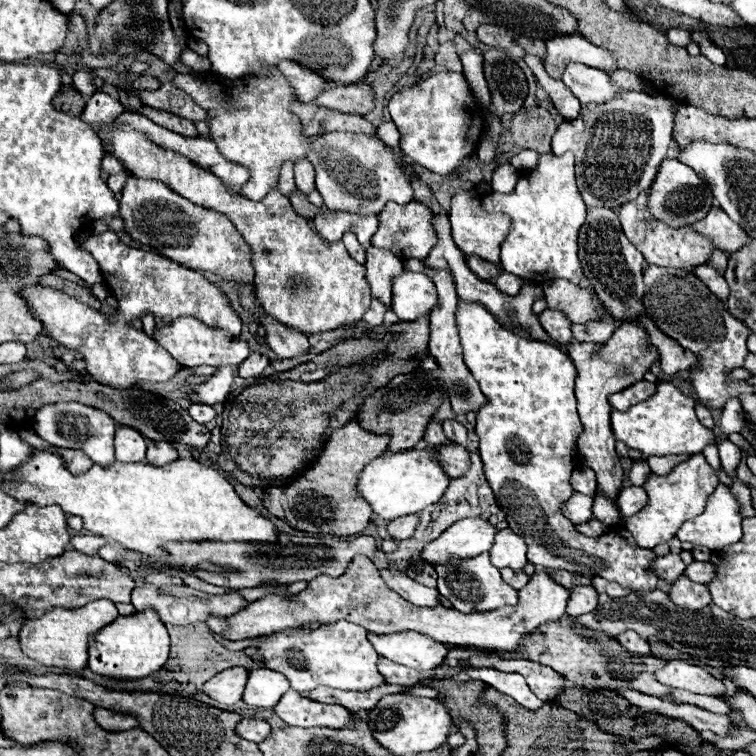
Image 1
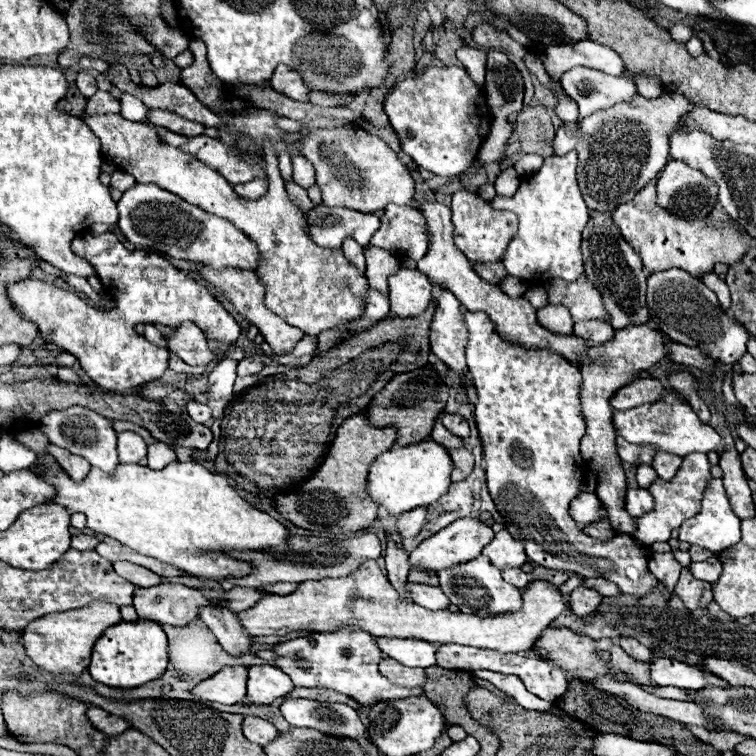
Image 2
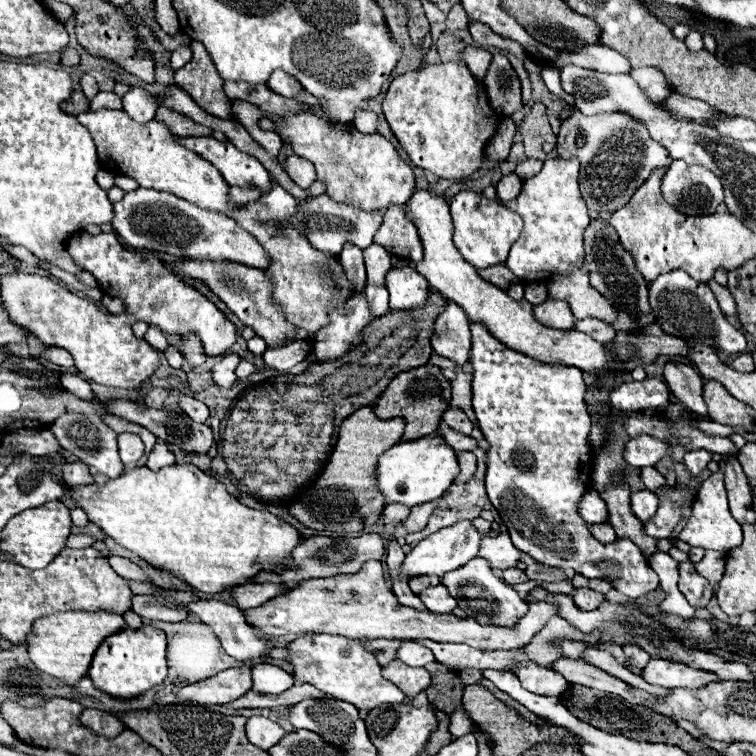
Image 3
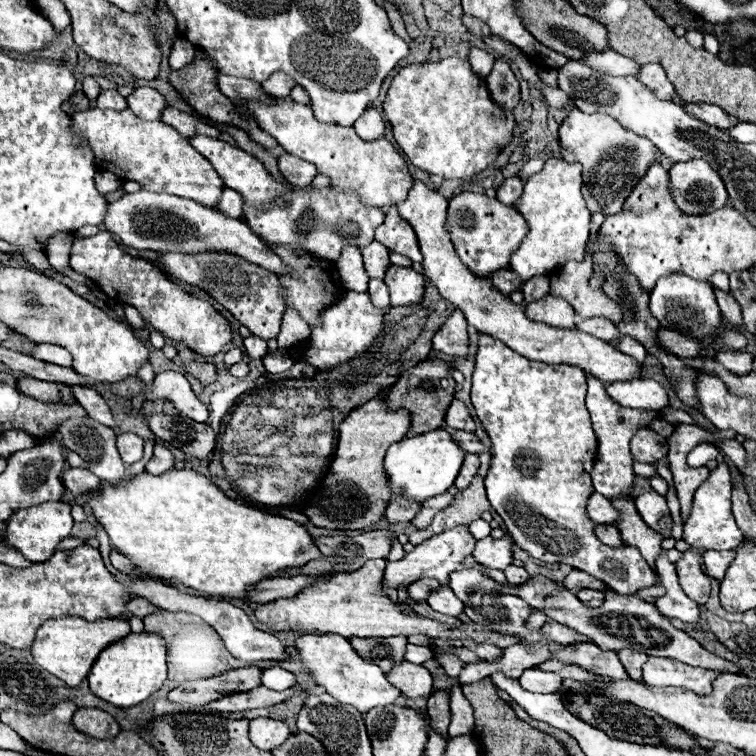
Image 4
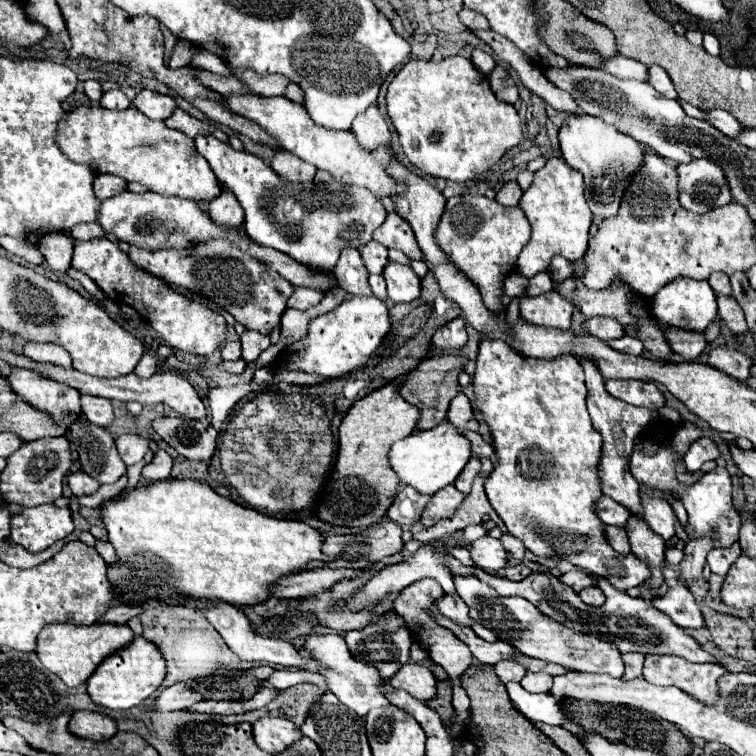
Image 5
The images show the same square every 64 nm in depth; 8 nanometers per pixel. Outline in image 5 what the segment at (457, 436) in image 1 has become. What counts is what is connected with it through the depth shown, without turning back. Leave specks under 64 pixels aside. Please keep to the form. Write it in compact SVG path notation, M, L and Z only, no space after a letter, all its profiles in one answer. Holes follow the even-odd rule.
M458 394L450 402L448 420L452 420L452 424L460 424L460 428L464 430L478 430L478 420L474 418L474 410L466 394Z

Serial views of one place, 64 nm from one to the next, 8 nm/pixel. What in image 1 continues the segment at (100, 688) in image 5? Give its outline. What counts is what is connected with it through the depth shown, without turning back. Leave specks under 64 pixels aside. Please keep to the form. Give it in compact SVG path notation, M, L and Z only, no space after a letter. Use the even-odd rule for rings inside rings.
M136 612L134 616L118 616L114 624L108 624L96 632L90 640L88 668L94 674L116 680L138 680L158 672L168 660L168 632L156 612Z

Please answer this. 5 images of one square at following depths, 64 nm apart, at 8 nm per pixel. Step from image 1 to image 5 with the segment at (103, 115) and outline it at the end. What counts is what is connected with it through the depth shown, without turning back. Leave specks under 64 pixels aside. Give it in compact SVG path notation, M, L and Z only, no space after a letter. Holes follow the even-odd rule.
M108 90L108 92L104 92L104 96L100 100L100 106L110 108L110 110L126 110L130 104L132 102L120 90Z

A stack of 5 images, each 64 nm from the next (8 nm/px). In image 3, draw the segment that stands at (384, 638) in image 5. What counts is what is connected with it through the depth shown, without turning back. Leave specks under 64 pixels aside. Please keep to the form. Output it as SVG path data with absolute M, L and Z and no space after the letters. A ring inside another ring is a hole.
M380 638L380 640L368 640L368 642L364 644L364 648L368 648L368 652L372 652L372 654L376 656L376 662L378 662L380 666L386 666L388 662L392 662L392 660L398 658L398 656L396 656L396 650L400 648L402 642L404 642L404 640L400 640L400 638L392 638L392 640Z

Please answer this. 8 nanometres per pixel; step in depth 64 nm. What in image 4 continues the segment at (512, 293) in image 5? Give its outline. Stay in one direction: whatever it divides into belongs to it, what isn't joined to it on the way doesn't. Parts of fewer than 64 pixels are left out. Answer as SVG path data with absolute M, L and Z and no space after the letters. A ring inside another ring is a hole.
M508 268L492 274L490 280L494 282L494 288L500 290L504 296L510 296L512 292L522 290L522 286L524 286L524 280L522 280L520 276L516 276L516 272L512 272L512 270L508 270Z

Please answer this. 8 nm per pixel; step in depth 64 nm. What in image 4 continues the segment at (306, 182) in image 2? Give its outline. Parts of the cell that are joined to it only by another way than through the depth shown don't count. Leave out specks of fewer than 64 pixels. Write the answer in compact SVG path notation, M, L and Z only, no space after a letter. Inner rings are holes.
M292 154L278 156L278 170L282 172L282 176L292 186L298 186L298 188L310 186L312 180L314 180L314 176L318 174L316 168L314 168L314 164L304 162L304 160L300 160L298 156L292 156Z

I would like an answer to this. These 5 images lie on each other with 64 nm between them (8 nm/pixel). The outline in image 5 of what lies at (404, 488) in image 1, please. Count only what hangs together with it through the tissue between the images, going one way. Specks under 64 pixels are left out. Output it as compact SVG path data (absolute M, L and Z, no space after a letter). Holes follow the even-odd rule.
M444 422L430 430L418 430L418 432L410 434L408 438L394 442L394 446L390 450L390 464L396 470L400 484L410 484L418 492L436 494L440 488L454 484L458 474L468 464L470 456L472 456L470 440L466 436L462 436L454 424Z

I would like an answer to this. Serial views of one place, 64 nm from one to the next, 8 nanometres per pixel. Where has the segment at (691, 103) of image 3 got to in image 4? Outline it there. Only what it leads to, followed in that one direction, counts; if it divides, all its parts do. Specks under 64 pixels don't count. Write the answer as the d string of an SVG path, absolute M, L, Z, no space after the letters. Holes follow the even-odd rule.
M676 100L676 102L684 104L686 112L690 112L692 116L696 116L696 118L704 120L706 124L712 124L712 126L716 126L720 130L730 130L730 128L734 128L740 122L734 116L726 114L722 108L712 106L712 104L710 106L708 104L688 104L688 102L682 102L682 100Z

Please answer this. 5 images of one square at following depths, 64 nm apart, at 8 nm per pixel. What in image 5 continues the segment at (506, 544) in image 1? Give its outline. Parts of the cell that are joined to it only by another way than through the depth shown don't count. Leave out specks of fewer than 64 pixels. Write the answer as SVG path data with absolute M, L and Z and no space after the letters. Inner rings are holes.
M482 536L482 538L474 540L468 550L470 550L470 558L484 570L500 570L506 566L508 554L506 554L504 546L500 544L500 540L496 540L496 538Z

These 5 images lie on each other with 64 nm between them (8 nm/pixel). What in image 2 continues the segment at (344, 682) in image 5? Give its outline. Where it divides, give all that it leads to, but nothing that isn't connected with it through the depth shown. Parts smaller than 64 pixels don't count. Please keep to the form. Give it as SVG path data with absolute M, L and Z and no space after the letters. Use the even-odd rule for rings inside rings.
M338 630L338 632L310 632L306 636L286 640L272 648L278 654L276 666L286 672L298 688L326 688L350 696L360 706L374 706L382 700L400 700L408 696L420 696L424 690L400 688L390 684L380 672L378 662L382 658L380 648L368 632Z

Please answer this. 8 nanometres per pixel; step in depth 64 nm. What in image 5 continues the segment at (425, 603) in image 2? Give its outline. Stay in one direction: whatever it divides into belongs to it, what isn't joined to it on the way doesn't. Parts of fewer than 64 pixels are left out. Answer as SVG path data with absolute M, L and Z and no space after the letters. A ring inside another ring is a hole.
M444 596L444 600L438 600L436 602L438 604L438 610L446 616L446 618L450 618L450 620L454 620L456 624L462 624L462 626L468 626L468 628L472 628L476 622L468 616L468 606L460 600L460 598L452 598L452 596Z

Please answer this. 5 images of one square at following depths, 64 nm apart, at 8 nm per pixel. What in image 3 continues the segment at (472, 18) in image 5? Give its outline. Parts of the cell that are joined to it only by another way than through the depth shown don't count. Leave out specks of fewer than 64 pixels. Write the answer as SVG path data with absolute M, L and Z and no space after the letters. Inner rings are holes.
M470 22L468 28L470 28L472 38L474 38L476 42L480 42L482 46L500 48L500 50L504 50L504 52L514 54L514 56L520 58L520 60L526 60L528 54L524 52L524 48L520 48L520 44L516 44L516 42L512 42L512 40L508 40L508 38L502 38L502 36L492 34L490 28L488 28L486 24L482 24L482 22Z

